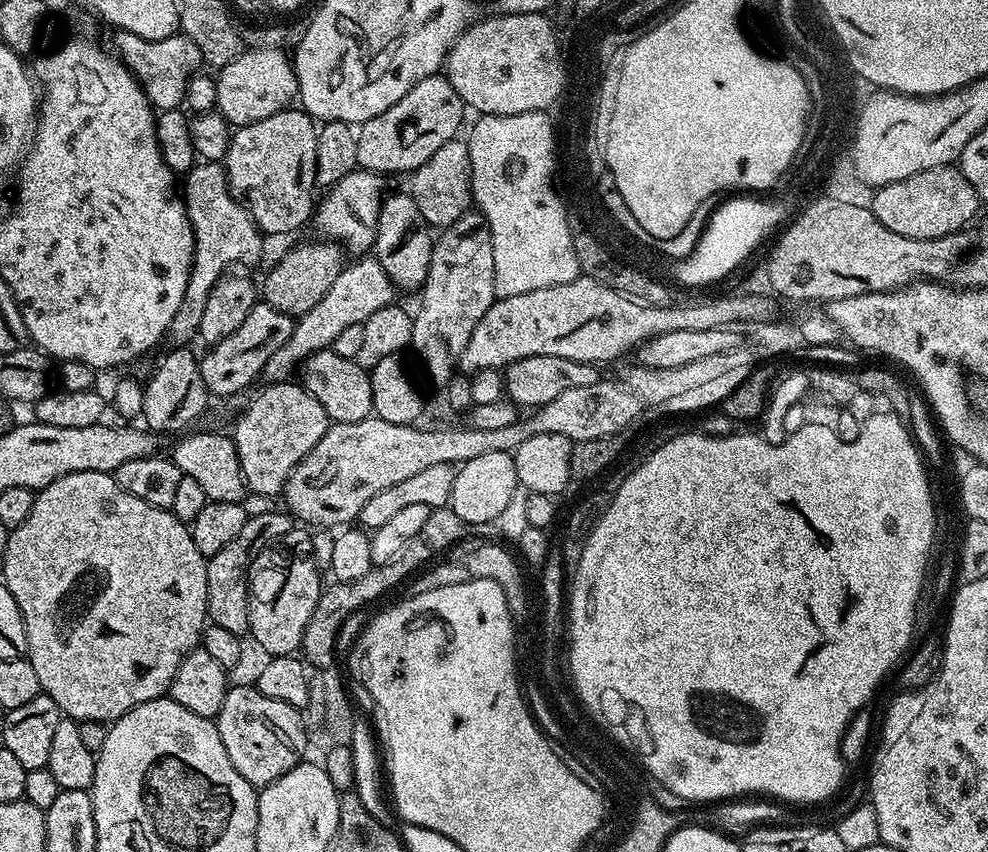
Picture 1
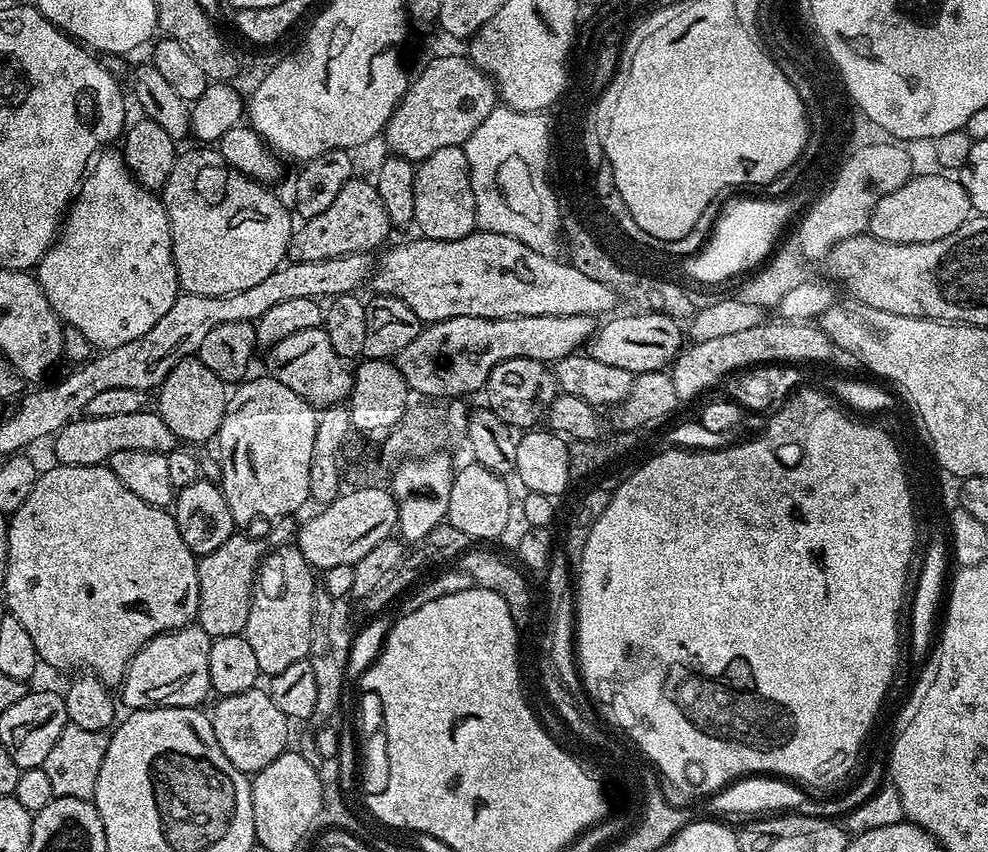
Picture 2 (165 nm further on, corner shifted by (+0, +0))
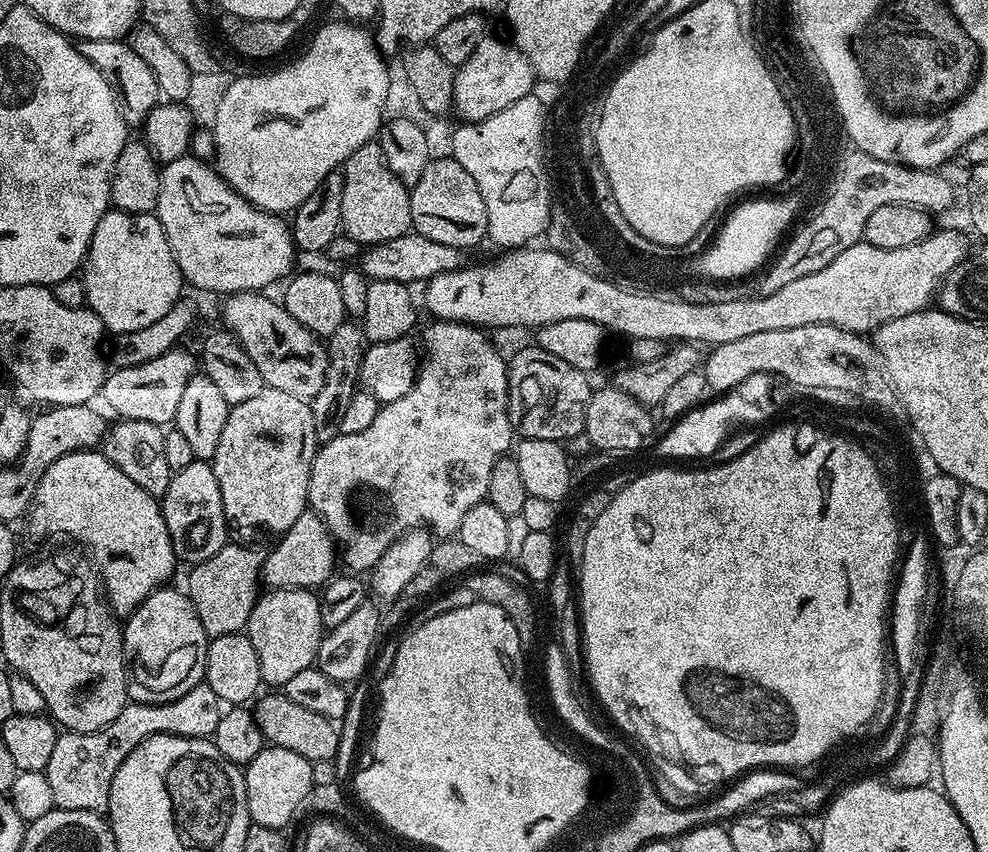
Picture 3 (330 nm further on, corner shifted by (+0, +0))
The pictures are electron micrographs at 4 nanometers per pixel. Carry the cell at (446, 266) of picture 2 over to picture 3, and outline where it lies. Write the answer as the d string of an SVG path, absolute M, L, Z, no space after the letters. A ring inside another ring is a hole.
M948 228L945 232L940 230L933 231L932 235L928 236L922 242L914 242L914 246L902 246L902 250L882 250L878 246L870 246L863 242L850 246L850 250L842 250L842 254L838 254L834 258L834 262L830 262L830 266L822 266L822 270L814 270L814 274L806 274L806 278L797 278L794 282L782 286L782 290L774 290L774 294L755 294L749 300L704 300L701 304L695 304L692 300L667 300L664 296L652 296L651 291L633 291L631 288L625 288L619 284L612 284L608 280L598 278L594 274L590 274L585 268L580 268L574 262L570 262L566 258L562 258L562 254L553 252L547 246L521 246L513 248L500 254L497 260L492 260L489 264L480 264L477 268L468 268L469 266L461 266L453 270L453 272L443 272L438 274L434 279L427 281L424 292L424 304L433 312L435 319L440 322L459 322L461 324L474 324L484 330L493 330L492 328L532 328L531 330L539 330L545 324L553 324L554 322L562 322L562 318L586 318L590 322L600 324L609 333L621 332L622 335L628 336L632 340L638 338L662 338L665 342L695 342L697 345L715 346L722 342L734 342L737 338L747 338L750 334L759 334L761 330L790 330L790 326L810 326L811 324L833 324L839 328L845 328L851 332L859 332L861 334L871 333L873 330L880 327L881 324L890 322L894 318L902 318L906 314L914 314L915 312L925 311L929 307L928 304L933 303L934 297L937 295L938 289L944 283L945 276L949 276L959 264L969 255L970 247L968 248L968 240L960 232L955 232L954 229Z

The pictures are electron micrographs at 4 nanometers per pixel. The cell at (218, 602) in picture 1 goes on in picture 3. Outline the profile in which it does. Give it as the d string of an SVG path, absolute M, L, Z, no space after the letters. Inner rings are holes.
M229 542L222 546L222 550L218 550L218 554L187 569L186 595L191 600L198 614L198 622L202 622L208 637L243 633L247 629L250 614L262 592L264 557L263 551Z

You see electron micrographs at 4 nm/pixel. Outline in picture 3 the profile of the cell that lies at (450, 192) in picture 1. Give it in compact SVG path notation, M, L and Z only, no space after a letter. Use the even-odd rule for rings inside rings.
M451 155L429 159L426 170L422 170L422 178L418 178L410 191L412 227L420 236L430 238L430 242L469 250L487 237L486 202L478 190L478 182L474 182L474 178L470 178L470 174L466 174L465 168Z

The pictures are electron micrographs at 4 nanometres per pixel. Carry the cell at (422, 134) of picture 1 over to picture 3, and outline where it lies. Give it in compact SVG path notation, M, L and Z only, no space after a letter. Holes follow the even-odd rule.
M491 34L485 35L476 41L474 54L455 69L452 102L455 115L460 115L461 121L485 120L498 114L498 110L506 110L506 106L518 102L518 98L533 95L534 73L530 62L515 44L504 40L495 40Z

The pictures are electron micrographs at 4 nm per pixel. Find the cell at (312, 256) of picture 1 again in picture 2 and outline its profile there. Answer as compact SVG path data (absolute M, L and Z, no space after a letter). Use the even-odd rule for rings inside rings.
M353 178L342 186L342 190L338 190L338 198L330 202L328 209L322 210L322 214L314 218L303 221L293 231L288 256L292 260L318 262L355 252L372 254L393 228L394 225L386 214L386 206L382 206L382 198L378 198L375 183L371 179Z

